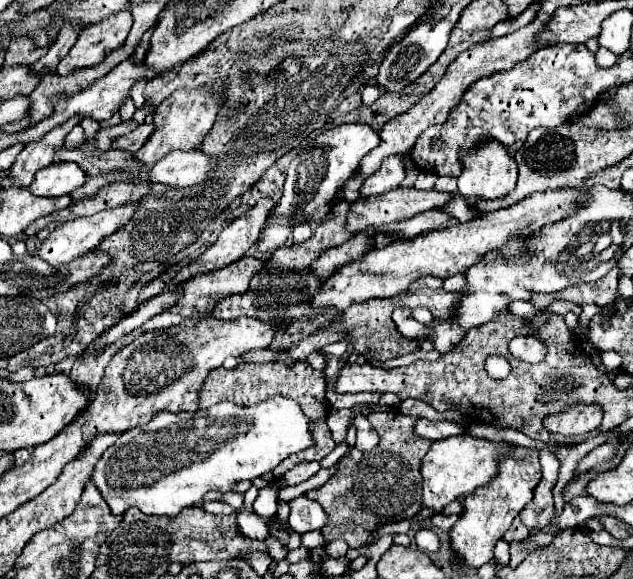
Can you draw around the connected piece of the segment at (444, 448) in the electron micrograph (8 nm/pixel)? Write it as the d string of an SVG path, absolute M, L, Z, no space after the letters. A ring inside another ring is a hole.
M473 435L447 437L445 441L435 441L423 459L423 505L441 511L447 503L471 495L475 489L485 487L493 481L499 471L499 463L505 455L513 453L513 445L507 441L489 441Z

